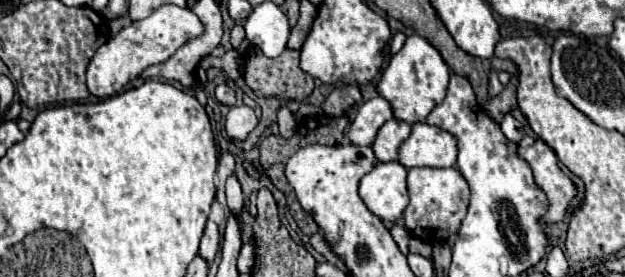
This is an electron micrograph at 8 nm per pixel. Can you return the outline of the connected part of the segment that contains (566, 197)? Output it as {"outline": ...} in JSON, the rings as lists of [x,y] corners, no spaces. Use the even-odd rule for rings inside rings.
{"outline":[[[540,139],[530,147],[520,147],[518,153],[530,163],[538,187],[542,187],[542,191],[548,197],[550,207],[544,215],[544,223],[560,221],[566,213],[570,199],[576,193],[576,187],[558,167],[556,153]]]}

